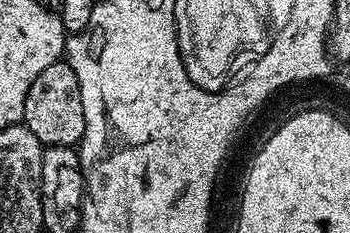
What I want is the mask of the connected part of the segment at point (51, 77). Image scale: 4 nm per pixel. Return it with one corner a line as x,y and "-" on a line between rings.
59,60
48,64
48,68
32,80
32,88
28,88
28,96
24,100
21,125
28,127
43,147
77,147
81,143
84,136
84,104
80,100
80,84
71,63

